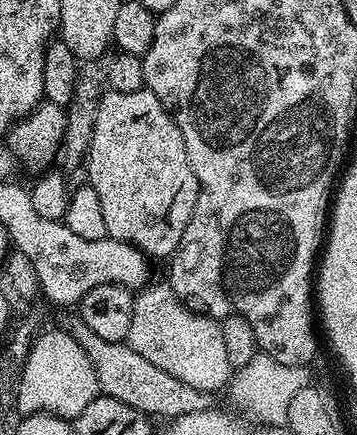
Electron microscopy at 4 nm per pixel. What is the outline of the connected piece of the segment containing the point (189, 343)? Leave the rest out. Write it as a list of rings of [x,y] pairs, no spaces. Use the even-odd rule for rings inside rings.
[[[148,282],[135,295],[133,325],[129,325],[129,337],[125,341],[141,357],[145,357],[157,369],[165,369],[177,381],[193,385],[193,389],[218,393],[226,388],[233,378],[229,356],[225,354],[225,337],[221,337],[221,323],[191,310],[173,293],[170,282]]]

